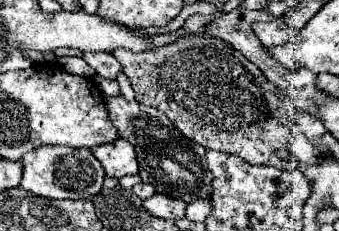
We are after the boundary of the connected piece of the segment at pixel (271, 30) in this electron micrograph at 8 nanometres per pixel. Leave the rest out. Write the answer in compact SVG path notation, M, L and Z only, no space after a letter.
M276 17L274 21L254 21L252 29L262 45L282 45L290 41L296 31L284 21L284 17Z

